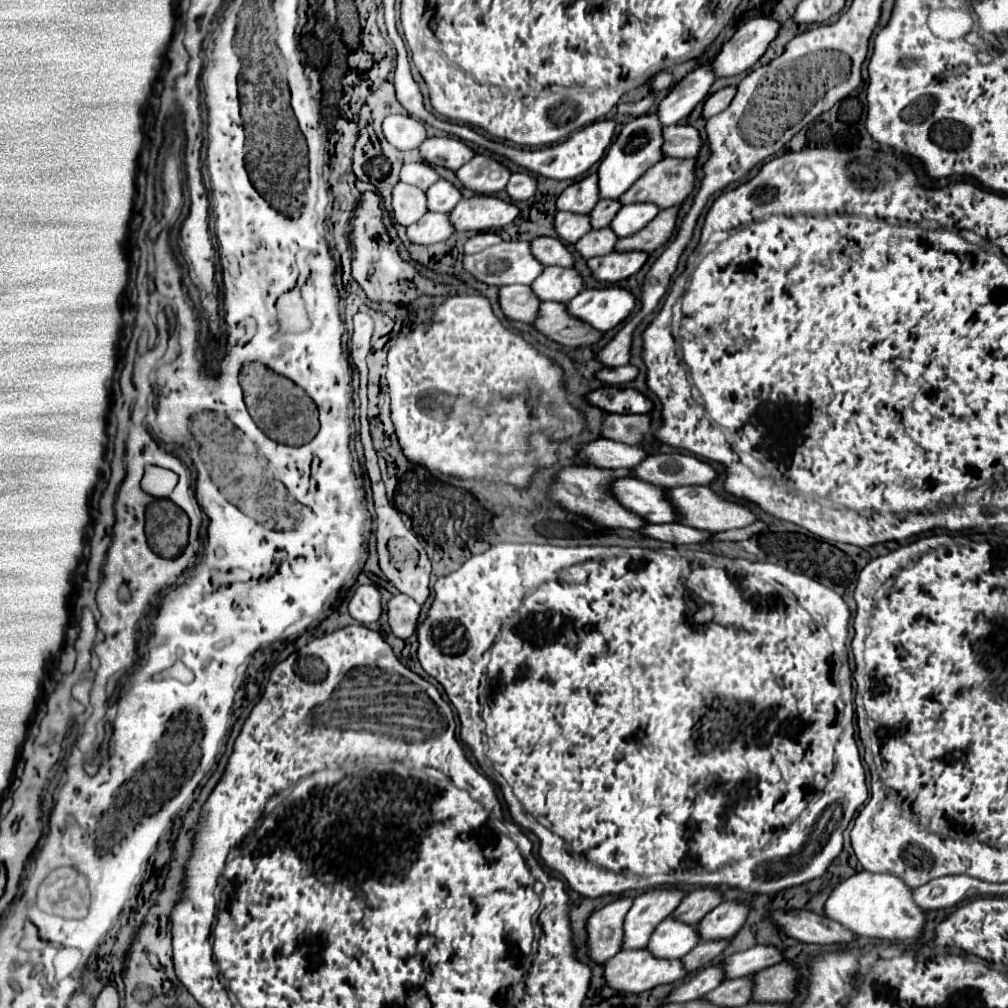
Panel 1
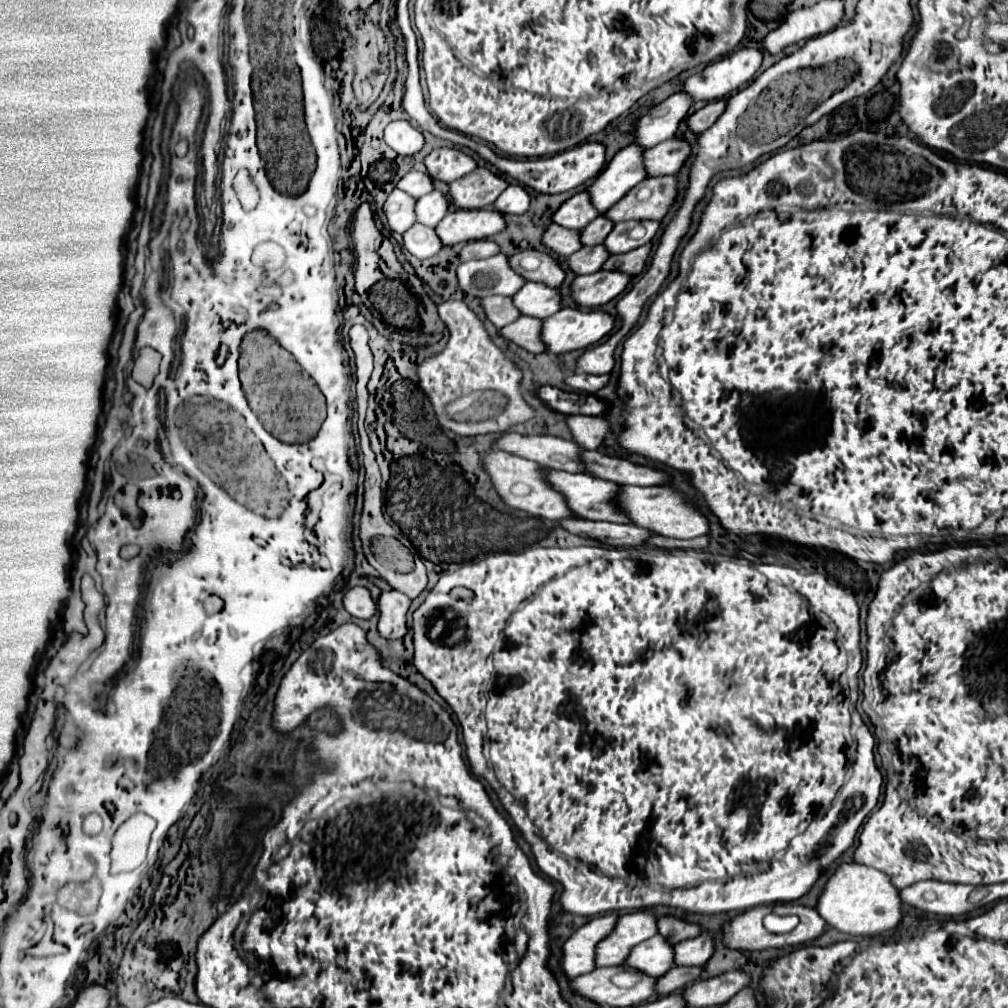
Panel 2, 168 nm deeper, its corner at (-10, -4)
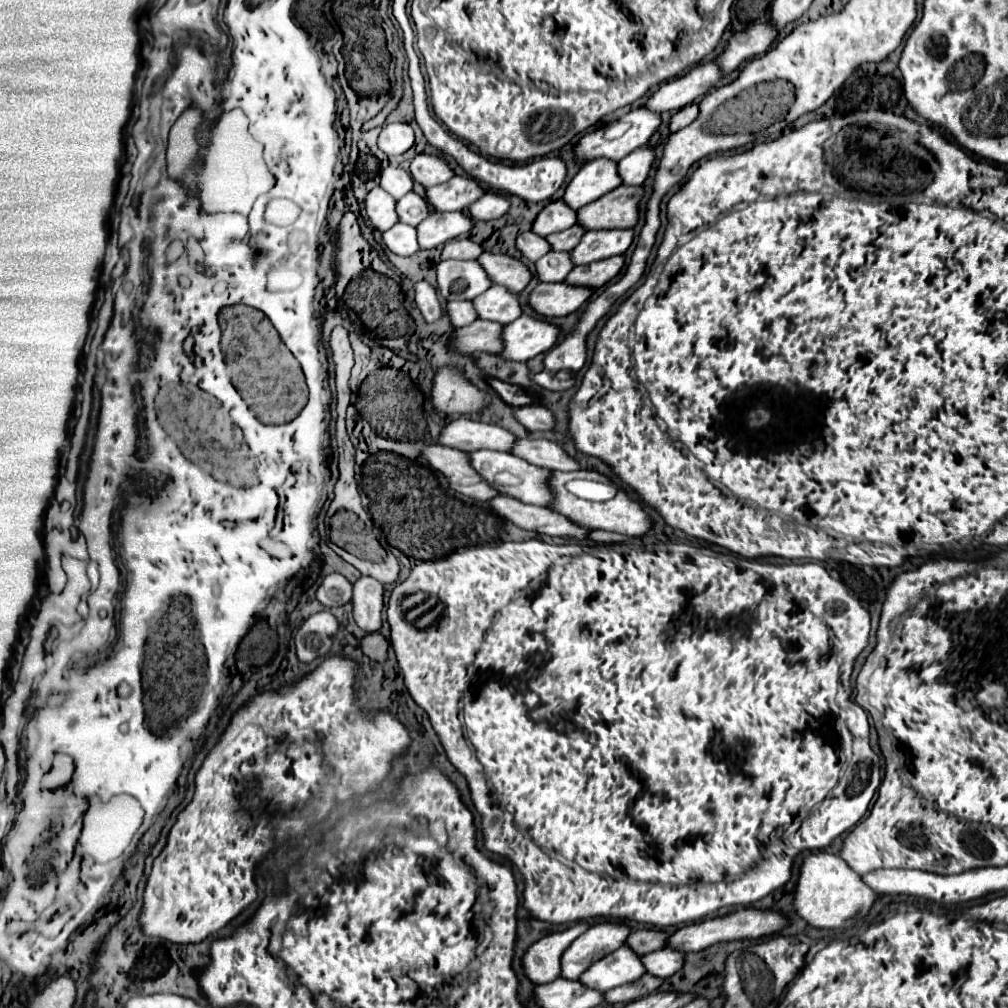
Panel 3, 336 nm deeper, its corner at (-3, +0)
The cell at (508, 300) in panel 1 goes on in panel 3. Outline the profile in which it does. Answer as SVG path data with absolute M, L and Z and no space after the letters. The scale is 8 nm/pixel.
M457 300L457 302L447 302L445 306L445 316L449 318L451 326L467 326L475 320L475 310L471 310L469 300Z

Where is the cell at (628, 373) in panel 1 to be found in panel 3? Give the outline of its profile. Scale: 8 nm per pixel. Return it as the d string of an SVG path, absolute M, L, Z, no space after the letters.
M539 372L539 374L533 374L531 376L531 382L535 382L537 386L545 388L545 390L551 390L551 392L559 392L559 390L567 390L573 386L573 372Z

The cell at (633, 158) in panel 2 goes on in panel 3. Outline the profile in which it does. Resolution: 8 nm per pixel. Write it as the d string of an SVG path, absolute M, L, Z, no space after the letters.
M603 158L595 162L587 162L567 184L563 202L571 210L579 210L581 206L597 200L599 196L607 194L617 186L621 186L617 176L617 162L607 162Z

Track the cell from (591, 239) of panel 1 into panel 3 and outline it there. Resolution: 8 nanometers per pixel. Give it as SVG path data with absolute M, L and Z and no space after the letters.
M547 252L535 262L535 278L539 282L561 282L571 272L569 252Z

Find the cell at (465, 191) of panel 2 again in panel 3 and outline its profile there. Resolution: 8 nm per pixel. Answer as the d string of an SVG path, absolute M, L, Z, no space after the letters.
M453 176L449 182L427 188L425 192L427 204L437 212L463 212L471 202L475 202L475 198L481 196L483 190L479 188L479 184L467 176Z

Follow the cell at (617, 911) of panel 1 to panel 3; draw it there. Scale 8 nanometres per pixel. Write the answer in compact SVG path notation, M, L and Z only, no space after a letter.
M575 924L567 930L547 934L535 944L531 944L521 958L525 976L533 984L547 984L559 978L563 950L567 950L569 942L573 942L575 936L581 936L585 930L587 930L587 924Z

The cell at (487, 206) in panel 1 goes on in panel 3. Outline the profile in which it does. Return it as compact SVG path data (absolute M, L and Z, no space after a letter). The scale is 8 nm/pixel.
M431 212L419 226L417 226L417 240L423 250L437 248L445 244L447 240L453 240L465 232L469 232L473 226L471 218L463 212Z

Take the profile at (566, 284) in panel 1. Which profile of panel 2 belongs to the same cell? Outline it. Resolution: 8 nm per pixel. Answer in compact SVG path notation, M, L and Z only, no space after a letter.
M526 282L526 286L522 286L522 290L512 296L512 300L518 304L522 314L536 318L548 318L562 308L560 290L542 282Z

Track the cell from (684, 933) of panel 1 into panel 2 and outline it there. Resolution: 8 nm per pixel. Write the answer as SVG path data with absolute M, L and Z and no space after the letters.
M656 934L650 940L634 946L624 964L638 972L660 978L674 966L674 944L666 942L662 934Z

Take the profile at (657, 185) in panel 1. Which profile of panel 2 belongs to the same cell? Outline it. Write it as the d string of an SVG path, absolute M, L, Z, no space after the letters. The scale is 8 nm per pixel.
M650 176L642 180L626 198L622 198L608 216L612 222L622 220L662 220L678 196L676 176Z

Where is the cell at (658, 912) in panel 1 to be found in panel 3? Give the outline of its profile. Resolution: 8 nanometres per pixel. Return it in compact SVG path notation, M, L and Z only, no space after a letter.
M597 924L583 932L579 938L571 942L571 946L563 952L561 958L561 978L577 980L591 962L597 962L605 954L623 946L623 938L627 938L631 930L621 924Z

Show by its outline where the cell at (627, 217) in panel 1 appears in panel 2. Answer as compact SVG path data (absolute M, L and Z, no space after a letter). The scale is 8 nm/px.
M656 220L618 222L614 226L614 230L608 234L604 246L612 254L624 254L624 252L630 252L638 246L648 244L656 236L658 230L660 230L660 222L656 222Z

